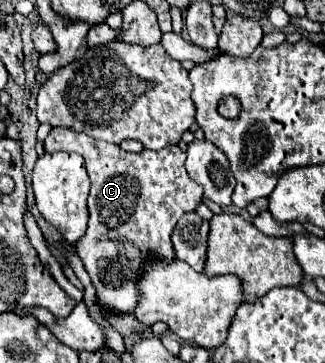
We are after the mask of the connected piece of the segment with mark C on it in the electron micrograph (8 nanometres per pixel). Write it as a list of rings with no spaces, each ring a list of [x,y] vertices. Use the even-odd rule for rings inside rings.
[[[53,128],[45,140],[45,152],[59,152],[59,150],[81,154],[91,178],[89,228],[85,232],[85,238],[77,242],[77,252],[97,290],[95,306],[99,308],[103,320],[107,320],[109,314],[133,314],[133,306],[137,306],[137,270],[141,270],[141,262],[145,262],[141,254],[149,250],[155,254],[155,258],[161,258],[161,262],[173,262],[175,258],[171,244],[173,228],[185,212],[193,212],[201,204],[203,188],[189,178],[185,170],[187,156],[185,152],[181,152],[179,146],[169,146],[163,150],[143,150],[139,154],[133,154],[121,150],[117,144],[93,140],[85,132],[73,132],[69,128]],[[121,246],[125,246],[127,250],[119,252]]]

